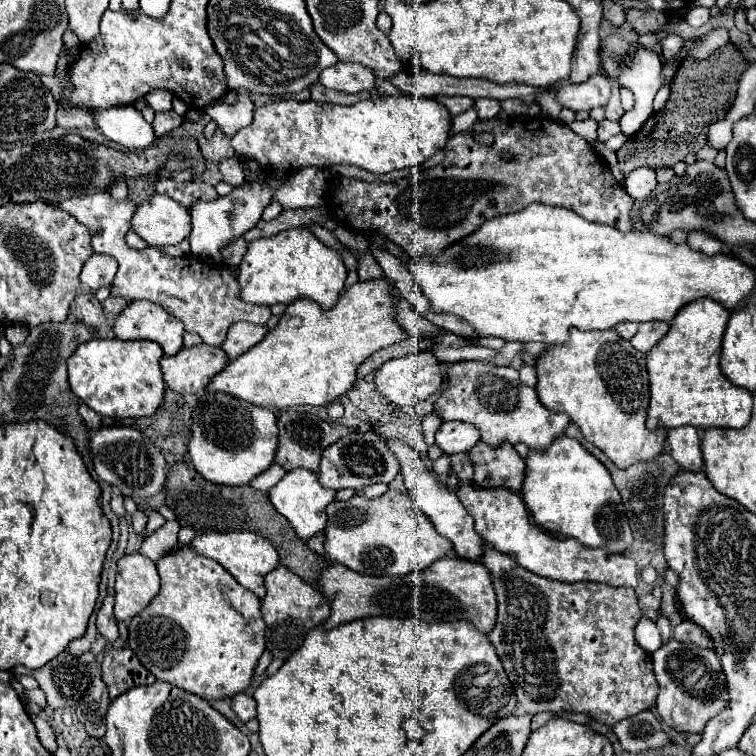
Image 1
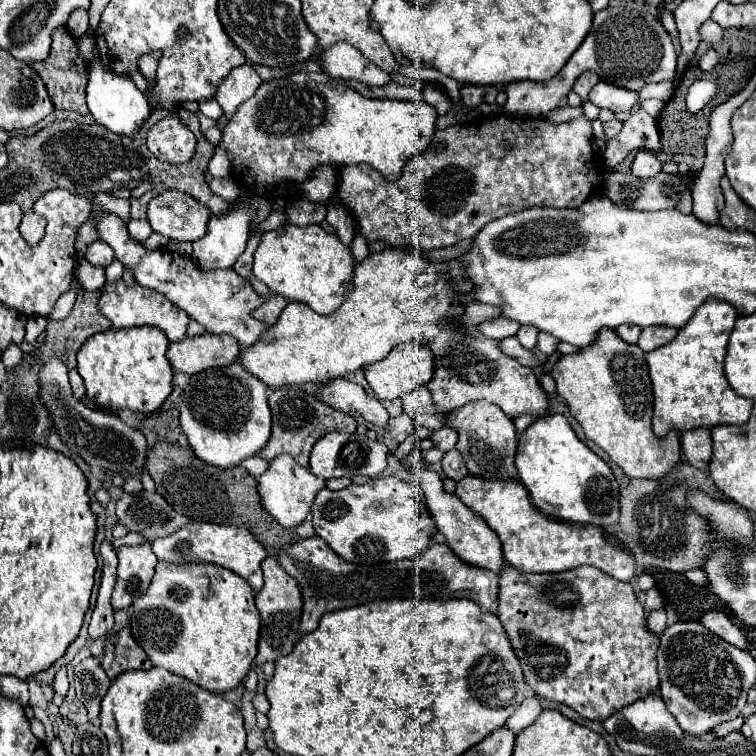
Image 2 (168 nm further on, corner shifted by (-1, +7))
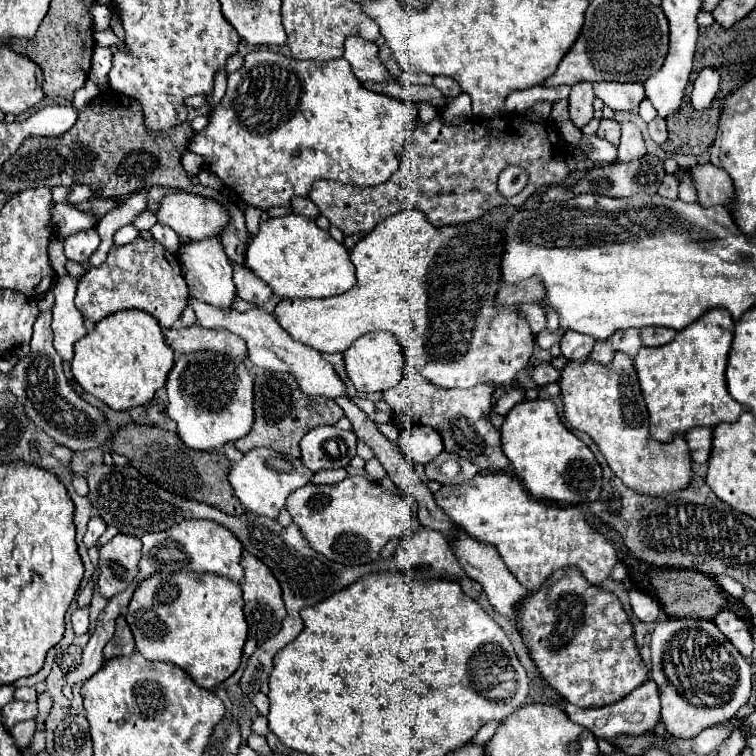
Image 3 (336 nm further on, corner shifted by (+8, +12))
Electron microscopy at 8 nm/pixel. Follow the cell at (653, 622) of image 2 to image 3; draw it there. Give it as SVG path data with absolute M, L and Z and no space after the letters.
M630 590L628 594L630 594L632 612L636 614L638 620L642 620L642 622L654 622L658 618L658 614L660 614L658 600L654 600L648 594L638 592L638 590Z

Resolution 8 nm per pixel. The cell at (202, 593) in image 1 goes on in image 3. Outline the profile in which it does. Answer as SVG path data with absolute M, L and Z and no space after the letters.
M168 574L168 576L150 576L136 588L128 612L126 612L128 626L132 628L136 650L146 660L162 660L172 662L186 670L192 680L206 690L212 690L226 678L230 678L236 668L240 666L242 648L246 642L246 620L242 612L242 588L232 580L224 580L224 576L216 574Z

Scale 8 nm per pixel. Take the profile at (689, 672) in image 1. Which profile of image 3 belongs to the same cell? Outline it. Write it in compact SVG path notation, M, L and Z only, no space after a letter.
M666 620L658 622L650 640L650 676L658 686L662 722L672 738L696 738L714 722L730 720L752 692L750 664L736 652L732 642L712 620Z

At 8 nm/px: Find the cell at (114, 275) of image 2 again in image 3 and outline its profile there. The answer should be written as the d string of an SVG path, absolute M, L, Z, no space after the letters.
M126 224L126 226L122 226L122 228L114 234L114 242L116 242L116 244L126 244L128 240L134 240L138 234L140 234L140 232L138 232L132 224Z

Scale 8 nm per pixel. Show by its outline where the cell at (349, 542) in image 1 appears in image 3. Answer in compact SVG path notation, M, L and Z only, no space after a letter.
M346 476L342 482L330 486L306 484L288 496L286 510L312 550L344 566L376 562L388 540L402 538L406 532L418 528L402 496L384 492L378 482L368 482L364 476Z

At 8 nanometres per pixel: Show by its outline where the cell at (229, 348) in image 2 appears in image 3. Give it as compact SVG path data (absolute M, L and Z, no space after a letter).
M200 324L192 326L182 326L182 328L168 328L164 332L166 342L174 348L174 352L190 354L190 352L200 352L200 350L216 350L222 354L228 354L232 358L244 360L248 356L246 342L222 328L202 328Z

